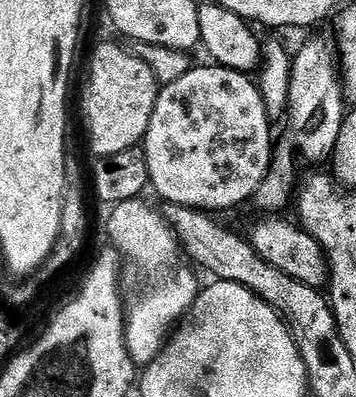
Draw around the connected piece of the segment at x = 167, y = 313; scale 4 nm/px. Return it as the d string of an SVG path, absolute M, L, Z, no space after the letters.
M135 197L111 206L109 213L112 214L108 217L108 237L113 241L109 242L114 246L122 262L123 284L127 288L128 285L132 288L132 298L129 296L126 301L124 342L128 353L132 356L132 362L138 367L146 367L160 354L160 350L164 348L174 326L191 309L196 298L200 296L202 288L202 282L196 278L197 270L191 264L184 265L183 259L180 258L182 246L176 240L176 232L168 225L163 212L144 200Z

